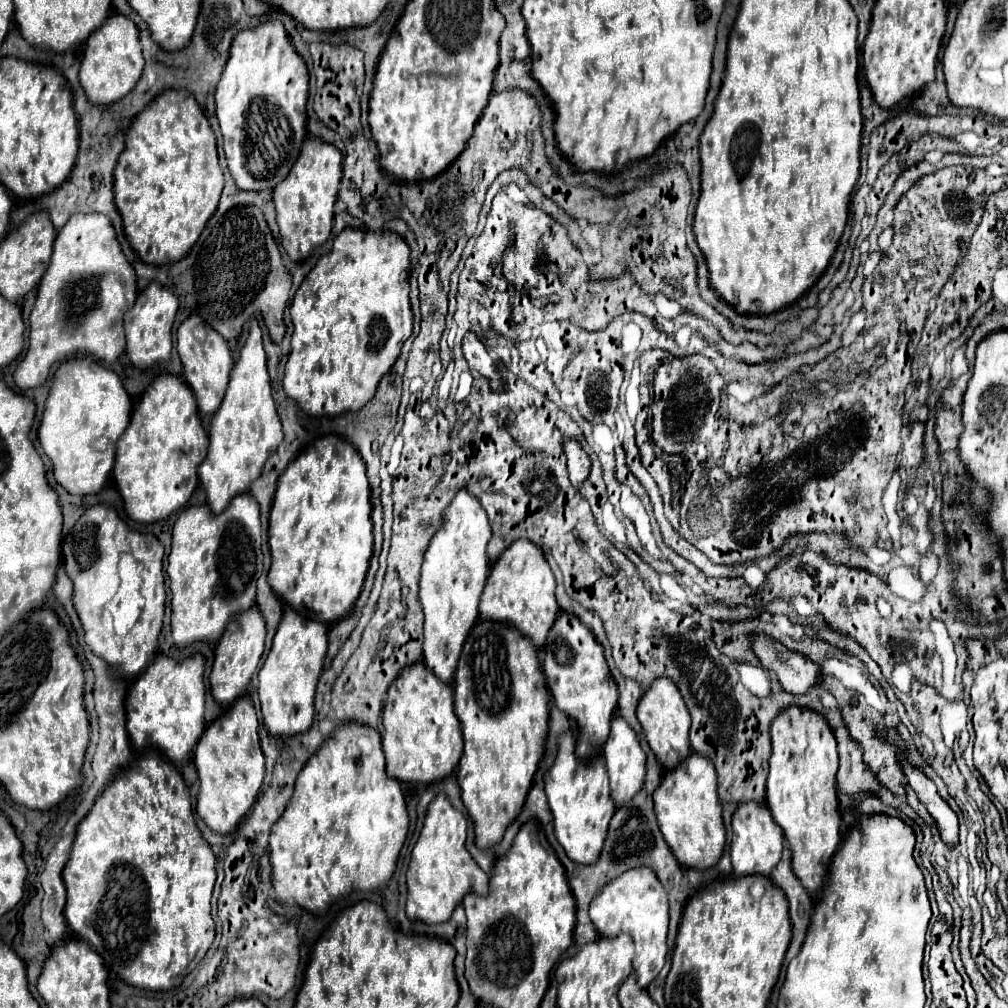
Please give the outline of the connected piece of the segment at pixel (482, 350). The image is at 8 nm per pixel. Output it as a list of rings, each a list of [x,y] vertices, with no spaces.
[[[467,332],[463,336],[463,354],[465,354],[465,360],[469,362],[471,372],[477,372],[477,374],[485,376],[493,384],[493,392],[503,390],[503,378],[501,378],[501,372],[499,372],[499,360],[493,358],[487,352],[487,346],[477,338],[475,332]]]

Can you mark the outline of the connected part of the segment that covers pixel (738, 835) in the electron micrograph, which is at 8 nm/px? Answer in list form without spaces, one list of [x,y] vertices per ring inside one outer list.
[[[747,802],[739,806],[733,814],[733,842],[731,842],[731,862],[737,876],[763,874],[769,876],[773,866],[777,866],[783,852],[783,830],[773,822],[769,808],[759,802]]]

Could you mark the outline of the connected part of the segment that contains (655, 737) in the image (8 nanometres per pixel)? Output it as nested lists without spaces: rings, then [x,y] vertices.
[[[657,678],[651,688],[643,694],[639,706],[637,706],[637,718],[643,726],[645,738],[651,746],[651,750],[657,754],[657,760],[661,762],[663,768],[673,770],[679,766],[689,754],[691,754],[691,744],[689,744],[689,726],[691,726],[691,716],[689,710],[681,698],[681,692],[669,678]]]

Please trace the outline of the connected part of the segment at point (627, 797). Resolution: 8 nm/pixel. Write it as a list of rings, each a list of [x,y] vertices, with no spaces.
[[[615,718],[611,722],[611,734],[603,746],[603,758],[609,774],[609,788],[613,802],[623,808],[633,800],[633,796],[643,788],[645,784],[645,752],[637,740],[637,734],[629,728],[629,724],[623,718]]]

